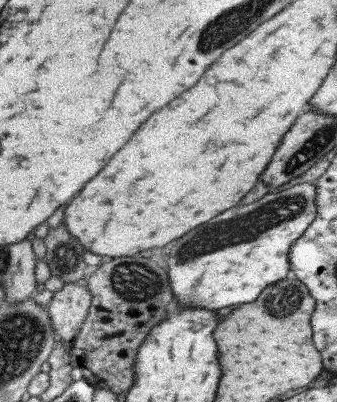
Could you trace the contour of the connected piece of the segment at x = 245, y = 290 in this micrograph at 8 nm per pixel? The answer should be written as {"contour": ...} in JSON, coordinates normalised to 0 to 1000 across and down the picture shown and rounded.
{"contour":[[[935,453],[878,458],[849,473],[789,483],[783,493],[772,493],[748,507],[694,512],[694,517],[659,527],[647,542],[629,542],[623,552],[564,572],[558,582],[546,582],[546,592],[528,592],[504,627],[504,642],[499,642],[504,672],[496,679],[504,716],[522,736],[513,756],[528,756],[531,769],[564,766],[570,771],[582,761],[623,766],[623,771],[706,761],[706,756],[754,751],[766,741],[766,731],[777,726],[777,716],[849,692],[864,674],[858,627],[866,604],[905,580],[938,542],[938,485]]]}

